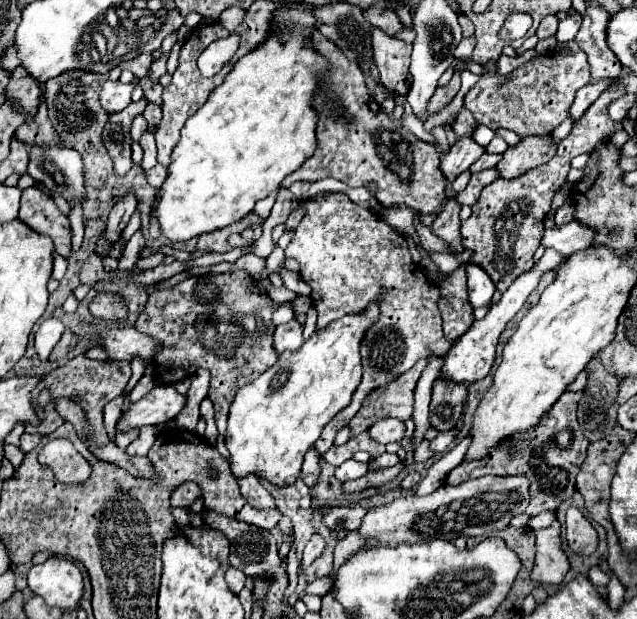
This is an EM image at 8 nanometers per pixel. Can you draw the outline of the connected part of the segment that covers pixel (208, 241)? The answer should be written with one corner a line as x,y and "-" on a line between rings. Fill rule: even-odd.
222,228
222,230
210,232
210,234
202,234
200,236
200,248
208,250
208,252
226,252
226,250
230,250
228,242
226,242
226,238
230,234
232,234
230,228

